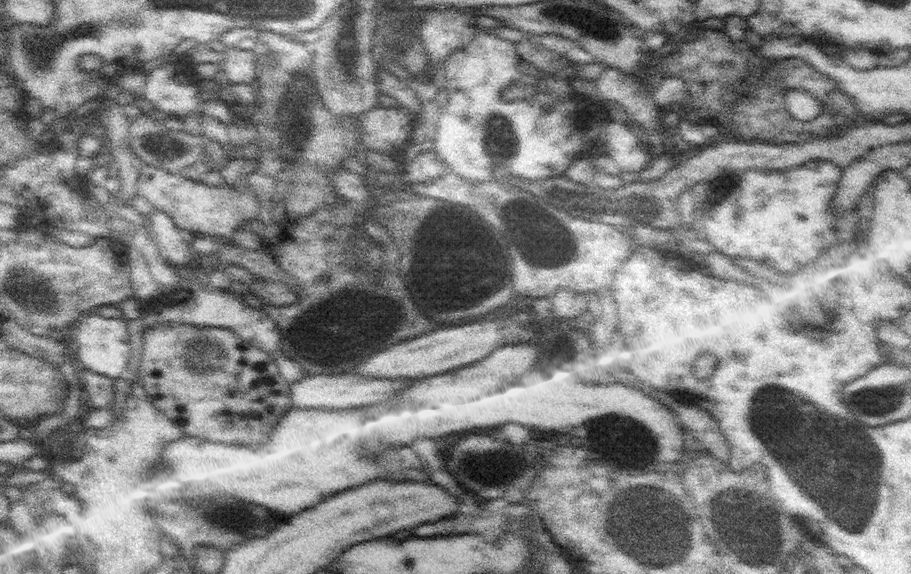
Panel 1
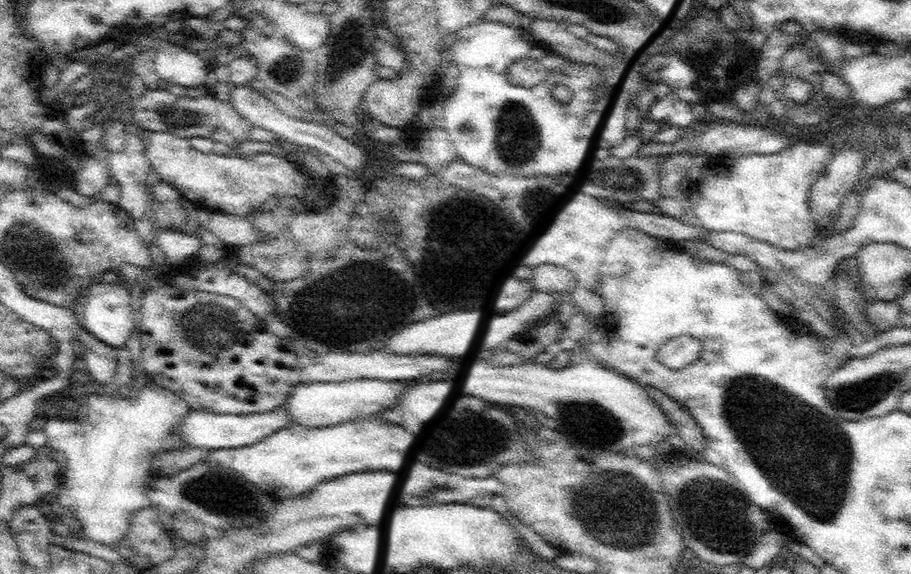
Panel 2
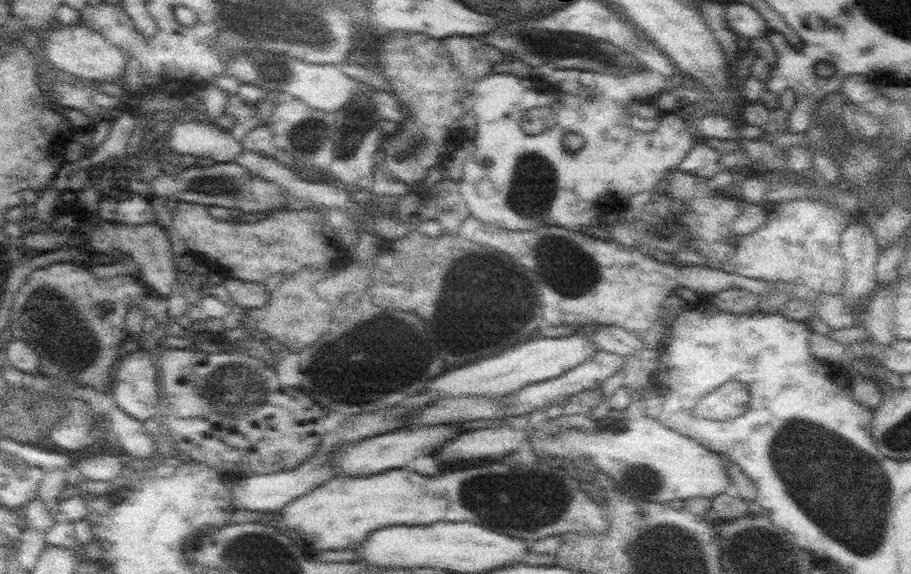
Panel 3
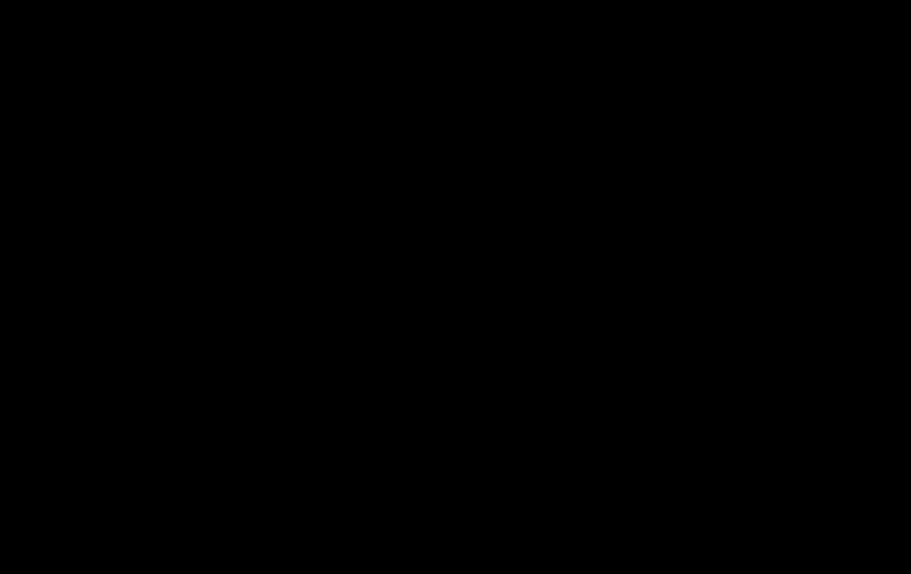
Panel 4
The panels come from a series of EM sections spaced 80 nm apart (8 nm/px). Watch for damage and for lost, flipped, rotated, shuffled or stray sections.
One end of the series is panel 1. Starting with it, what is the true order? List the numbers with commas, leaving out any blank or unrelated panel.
1, 2, 3

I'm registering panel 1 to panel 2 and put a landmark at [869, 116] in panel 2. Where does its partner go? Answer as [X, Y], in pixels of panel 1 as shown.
[875, 129]

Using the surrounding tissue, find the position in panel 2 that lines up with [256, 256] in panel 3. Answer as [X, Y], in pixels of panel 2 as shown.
[236, 192]

